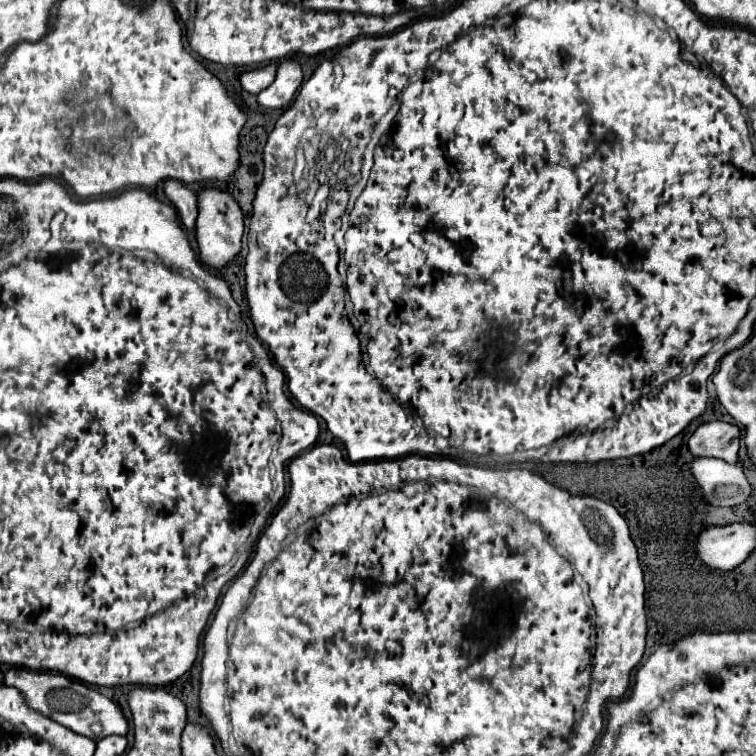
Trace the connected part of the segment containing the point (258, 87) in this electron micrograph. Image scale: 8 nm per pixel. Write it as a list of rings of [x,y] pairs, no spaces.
[[[272,63],[272,65],[260,67],[260,69],[254,69],[254,71],[246,71],[246,73],[242,73],[242,77],[240,77],[242,87],[244,87],[248,93],[258,95],[264,87],[268,87],[268,85],[274,81],[274,77],[276,77],[276,67],[278,67],[278,65]]]

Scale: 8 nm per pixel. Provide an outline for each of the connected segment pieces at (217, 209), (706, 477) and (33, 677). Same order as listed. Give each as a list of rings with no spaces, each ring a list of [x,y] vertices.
[[[202,189],[198,195],[198,221],[196,221],[196,241],[200,249],[200,259],[208,267],[222,269],[230,261],[238,257],[242,251],[242,235],[244,235],[244,217],[238,203],[226,191],[218,189]]]
[[[694,459],[692,473],[710,505],[734,507],[744,503],[752,491],[740,465],[728,465],[720,459]]]
[[[12,667],[6,671],[4,681],[6,681],[6,685],[20,689],[32,709],[44,713],[46,717],[54,719],[56,723],[68,727],[70,731],[74,731],[78,735],[100,741],[108,735],[126,735],[128,733],[128,721],[126,721],[122,709],[114,701],[110,701],[102,693],[82,685],[80,681],[66,677],[66,675],[40,673],[40,671]]]

